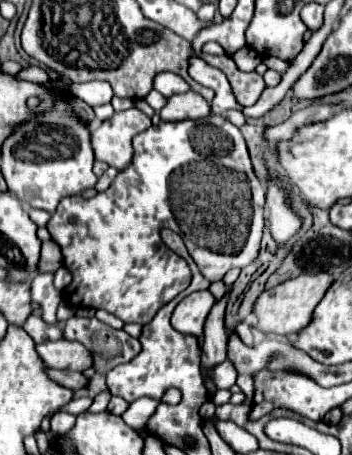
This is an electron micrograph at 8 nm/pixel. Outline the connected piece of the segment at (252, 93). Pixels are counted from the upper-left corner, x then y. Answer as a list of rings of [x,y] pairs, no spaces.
[[[208,55],[206,61],[210,61],[210,65],[218,67],[218,69],[222,69],[226,73],[238,103],[244,105],[244,107],[254,105],[256,99],[260,97],[260,93],[266,87],[262,75],[258,75],[256,71],[250,71],[250,73],[240,71],[230,55]]]

